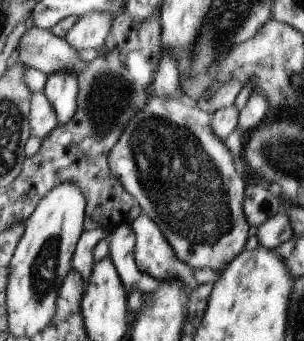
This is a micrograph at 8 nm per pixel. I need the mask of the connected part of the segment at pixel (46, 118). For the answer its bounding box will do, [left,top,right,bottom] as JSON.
[30,92,58,139]

